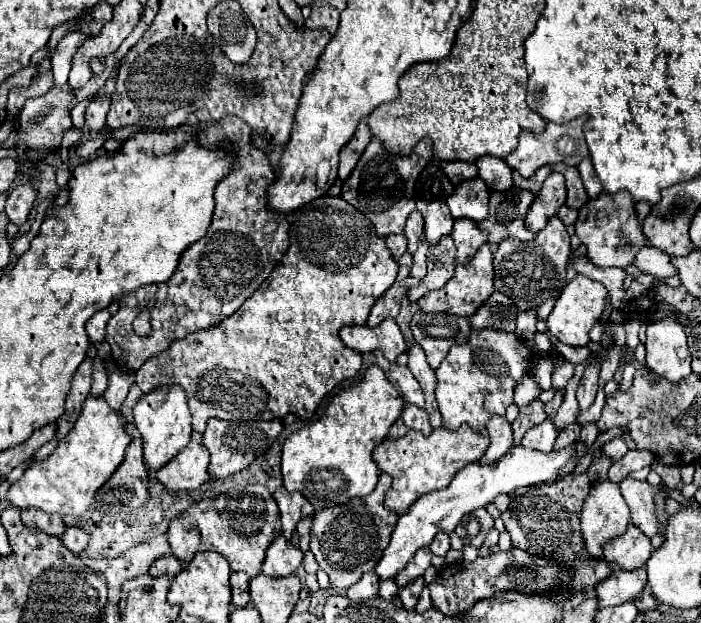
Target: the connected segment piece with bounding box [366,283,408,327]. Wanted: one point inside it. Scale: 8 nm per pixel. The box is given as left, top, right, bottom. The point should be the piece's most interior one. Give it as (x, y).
(387, 306)

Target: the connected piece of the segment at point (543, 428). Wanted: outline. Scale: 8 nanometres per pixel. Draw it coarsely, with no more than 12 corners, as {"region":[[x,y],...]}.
{"region":[[552,421],[532,427],[522,437],[528,449],[552,451],[558,433]]}

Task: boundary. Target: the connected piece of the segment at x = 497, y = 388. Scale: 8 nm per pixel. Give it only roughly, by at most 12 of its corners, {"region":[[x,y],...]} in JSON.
{"region":[[470,329],[436,369],[444,427],[504,415],[534,351]]}

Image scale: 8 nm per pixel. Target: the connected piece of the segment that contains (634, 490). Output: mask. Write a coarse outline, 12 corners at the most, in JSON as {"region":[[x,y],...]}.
{"region":[[626,477],[620,483],[630,521],[646,537],[660,533],[654,495],[664,485]]}

